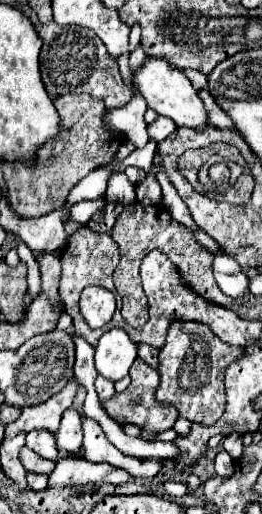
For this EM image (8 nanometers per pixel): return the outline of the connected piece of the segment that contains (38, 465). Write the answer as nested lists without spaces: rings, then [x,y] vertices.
[[[27,446],[21,448],[19,460],[21,460],[21,464],[25,466],[27,472],[37,472],[37,474],[51,474],[51,472],[53,472],[53,466],[55,466],[53,460],[45,460],[45,458],[37,456],[37,454],[35,454],[33,450],[29,450]]]

